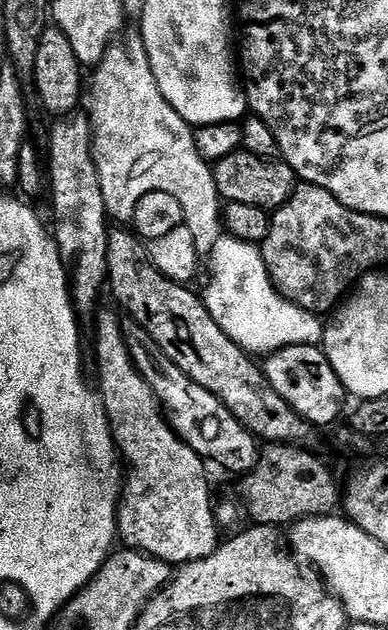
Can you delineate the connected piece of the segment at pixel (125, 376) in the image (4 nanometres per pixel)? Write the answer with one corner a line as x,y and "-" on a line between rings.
104,310
95,318
96,385
105,405
109,428
113,431
113,442
124,465
130,466
123,478
123,493
117,507
117,532
128,549
141,550
160,562
180,568
211,556
219,547
215,501
205,475
207,463
169,427
169,420
151,384
143,380
131,360
123,322
117,319
118,311

